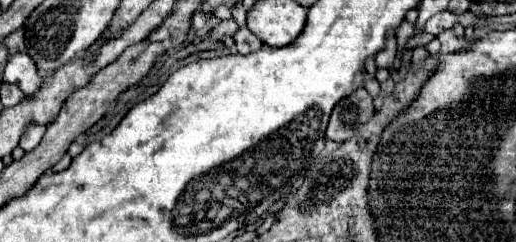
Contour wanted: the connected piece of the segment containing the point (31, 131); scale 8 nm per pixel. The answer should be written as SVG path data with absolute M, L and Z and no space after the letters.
M29 123L29 125L25 127L25 133L23 133L21 141L19 141L19 147L21 147L21 149L25 149L25 151L31 151L33 147L37 147L37 145L39 145L39 141L41 141L43 133L45 133L45 125Z

